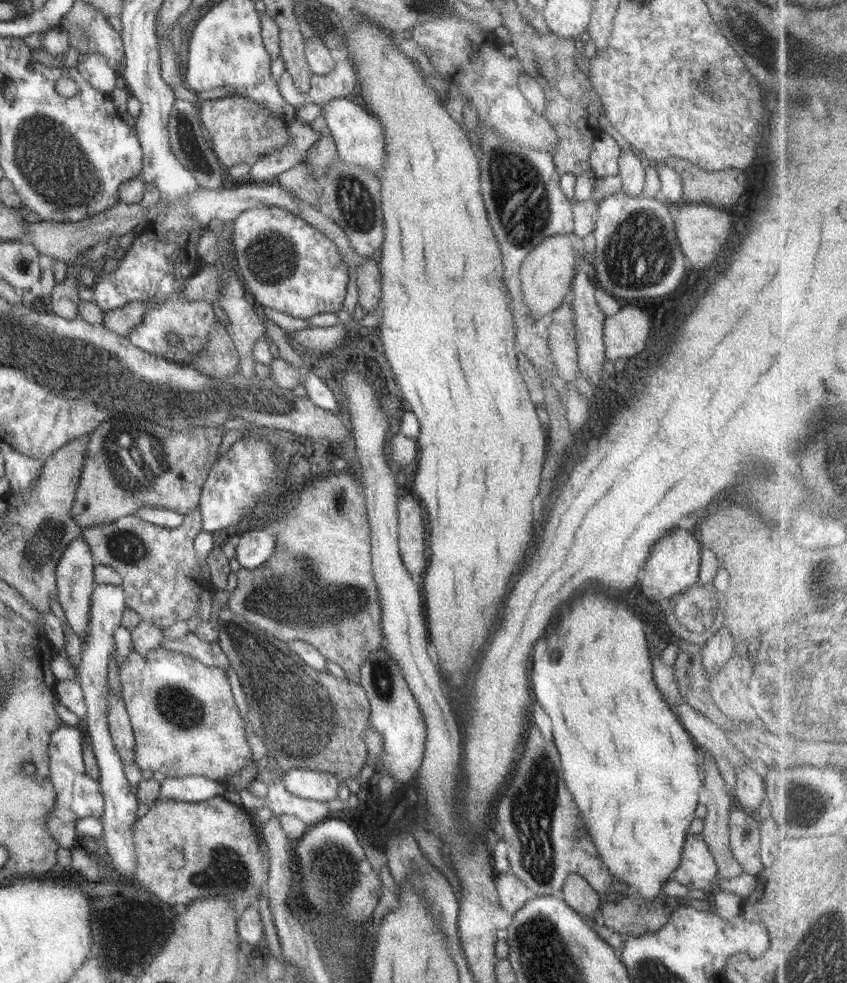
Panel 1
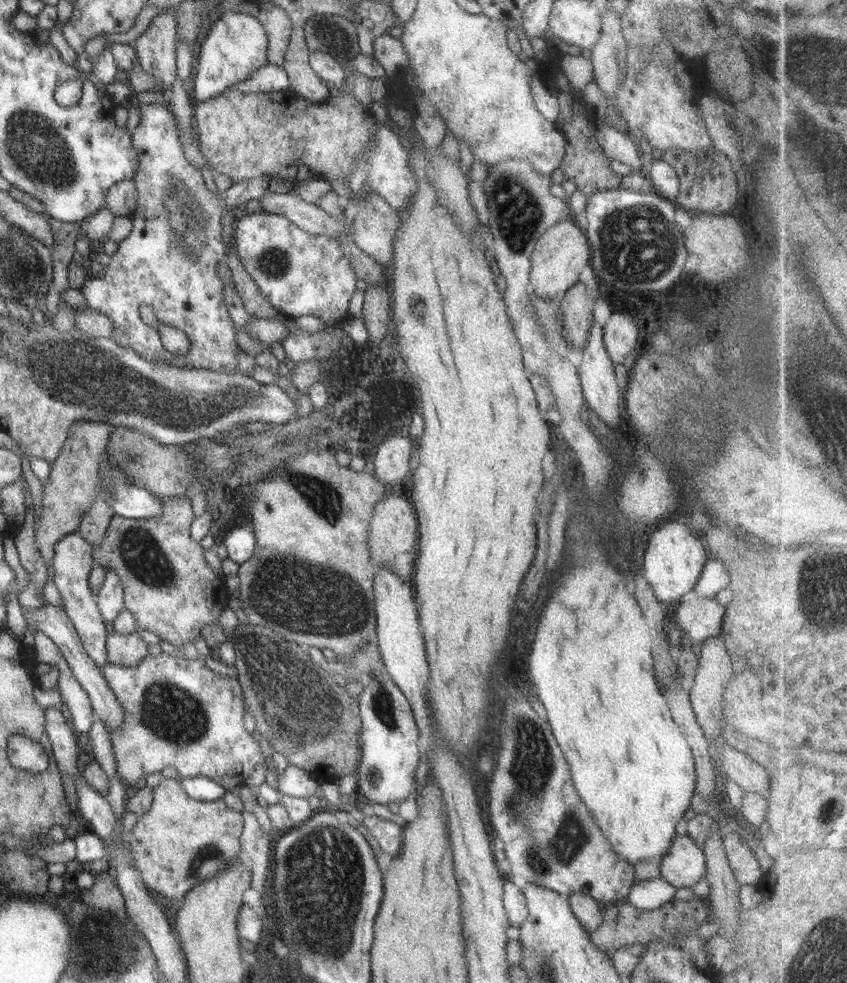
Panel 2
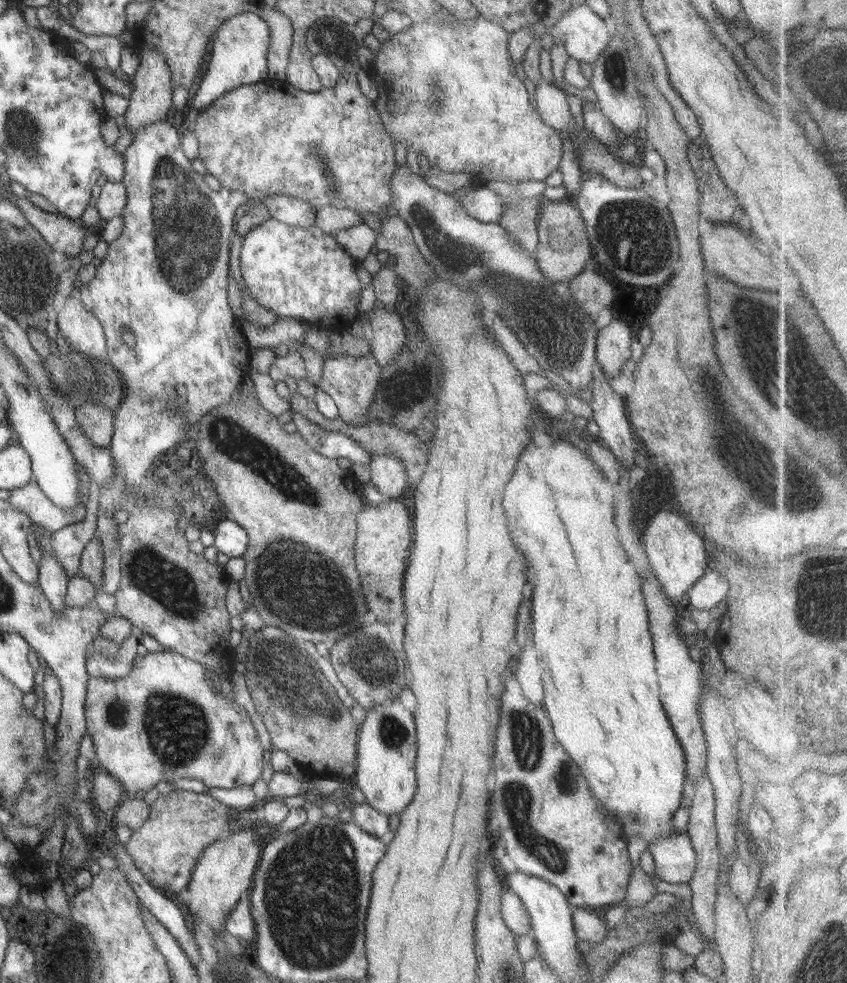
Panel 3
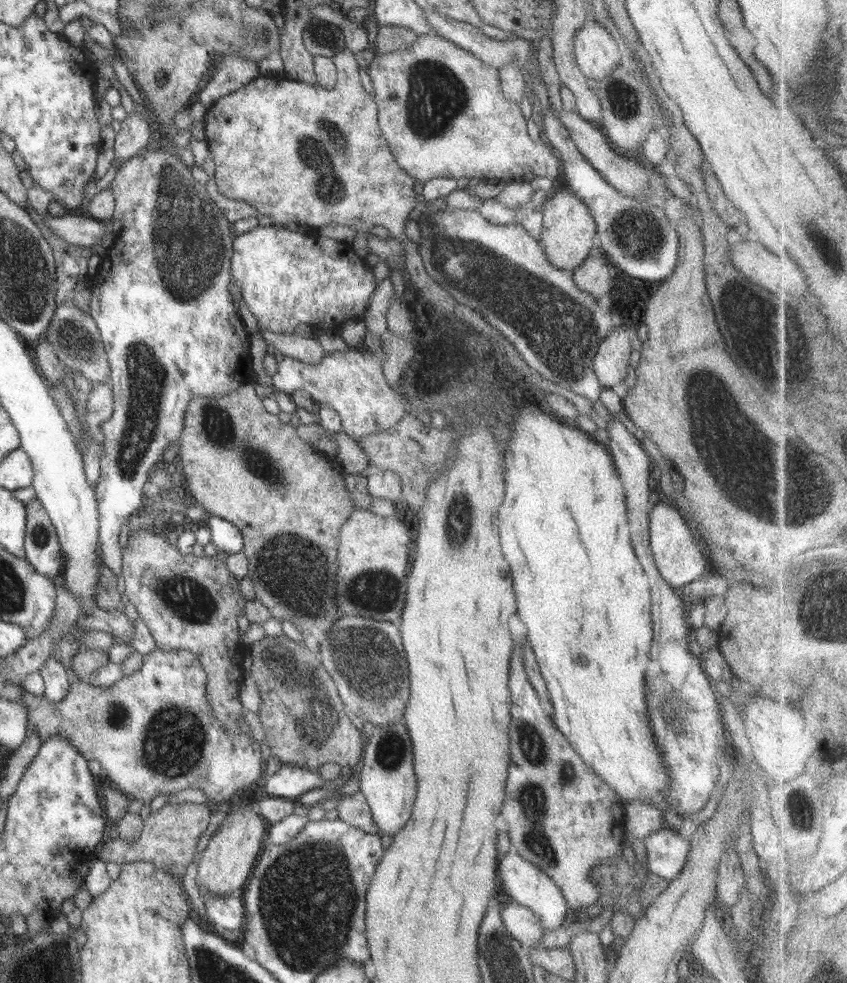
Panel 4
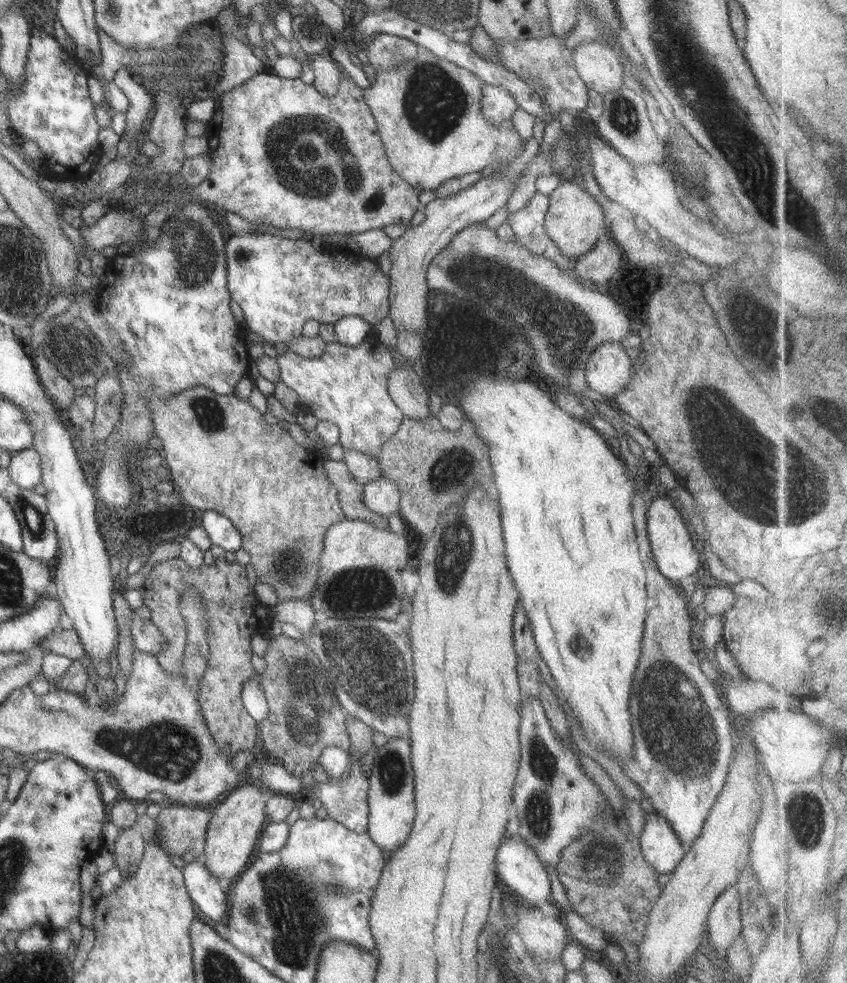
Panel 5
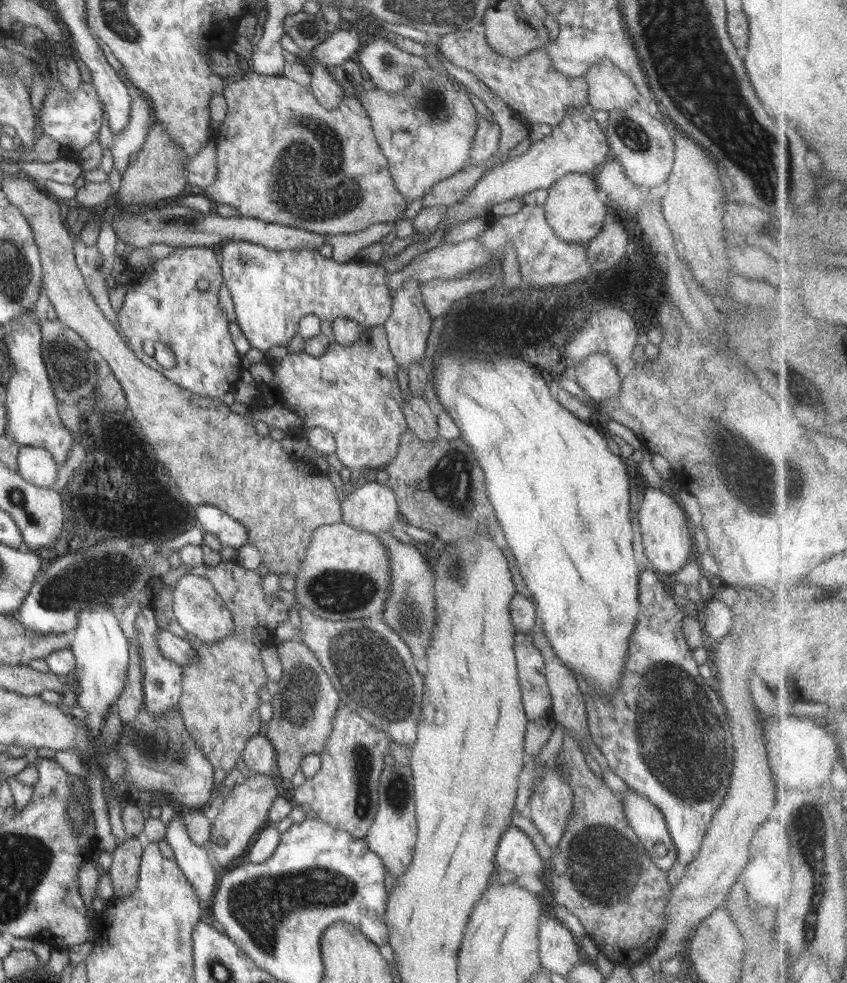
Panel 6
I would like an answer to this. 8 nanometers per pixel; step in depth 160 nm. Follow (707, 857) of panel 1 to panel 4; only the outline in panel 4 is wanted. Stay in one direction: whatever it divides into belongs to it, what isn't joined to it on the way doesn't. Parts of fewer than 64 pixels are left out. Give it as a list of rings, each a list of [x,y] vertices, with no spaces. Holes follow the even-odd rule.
[[[667,826],[650,832],[643,841],[650,872],[667,881],[674,880],[686,864],[691,844]]]

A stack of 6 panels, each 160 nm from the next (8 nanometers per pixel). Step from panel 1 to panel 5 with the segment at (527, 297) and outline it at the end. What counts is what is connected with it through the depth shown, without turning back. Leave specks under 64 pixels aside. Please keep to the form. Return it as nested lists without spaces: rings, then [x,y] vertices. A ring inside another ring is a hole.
[[[560,180],[559,185],[549,194],[549,207],[545,214],[545,229],[550,238],[555,242],[556,246],[562,251],[565,257],[576,259],[581,254],[586,254],[594,248],[599,241],[598,234],[606,227],[604,221],[604,212],[600,203],[578,182],[574,180]]]

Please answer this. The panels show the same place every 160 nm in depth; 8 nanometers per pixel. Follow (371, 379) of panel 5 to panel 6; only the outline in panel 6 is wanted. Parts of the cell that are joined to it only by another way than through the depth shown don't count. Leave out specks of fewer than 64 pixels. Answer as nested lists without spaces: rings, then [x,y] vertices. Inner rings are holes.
[[[383,325],[362,327],[360,338],[350,346],[331,342],[327,351],[319,357],[304,352],[288,353],[272,361],[273,375],[267,382],[259,382],[259,396],[251,403],[247,422],[256,425],[266,422],[269,430],[282,430],[286,434],[304,435],[309,429],[322,427],[329,430],[336,441],[336,458],[351,470],[374,471],[387,467],[397,456],[401,434],[407,431],[407,420],[403,413],[398,383],[398,363],[389,349]]]

